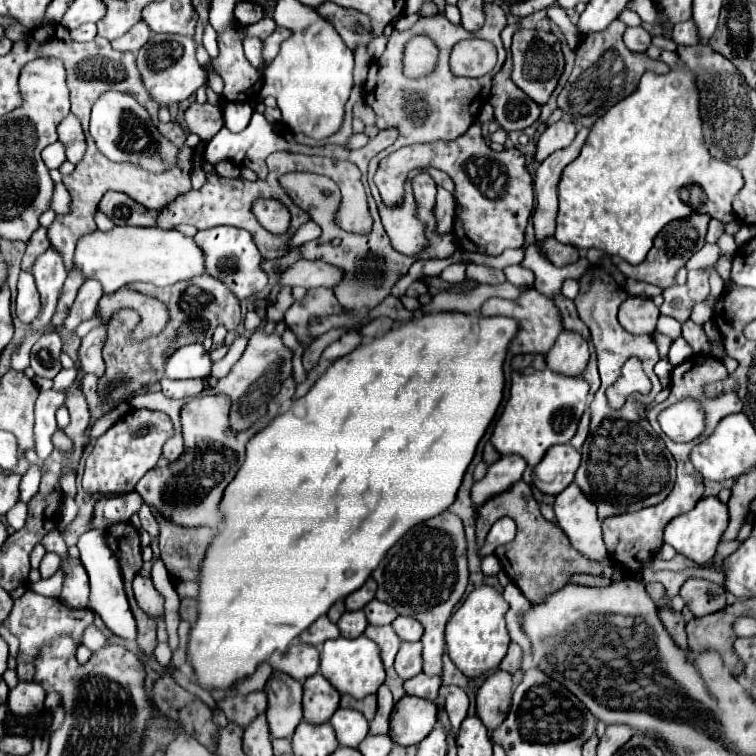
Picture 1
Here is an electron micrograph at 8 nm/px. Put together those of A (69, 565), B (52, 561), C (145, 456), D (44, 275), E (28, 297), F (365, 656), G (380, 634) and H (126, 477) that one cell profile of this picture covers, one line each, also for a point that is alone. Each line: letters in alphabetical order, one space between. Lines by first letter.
A
B
C H
D
E
F
G

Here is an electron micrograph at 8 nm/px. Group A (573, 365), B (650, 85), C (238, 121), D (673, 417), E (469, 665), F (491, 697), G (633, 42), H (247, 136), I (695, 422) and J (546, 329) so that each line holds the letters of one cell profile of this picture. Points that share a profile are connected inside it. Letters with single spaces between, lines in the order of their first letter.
A
B
C
D I
E
F
G
H
J

